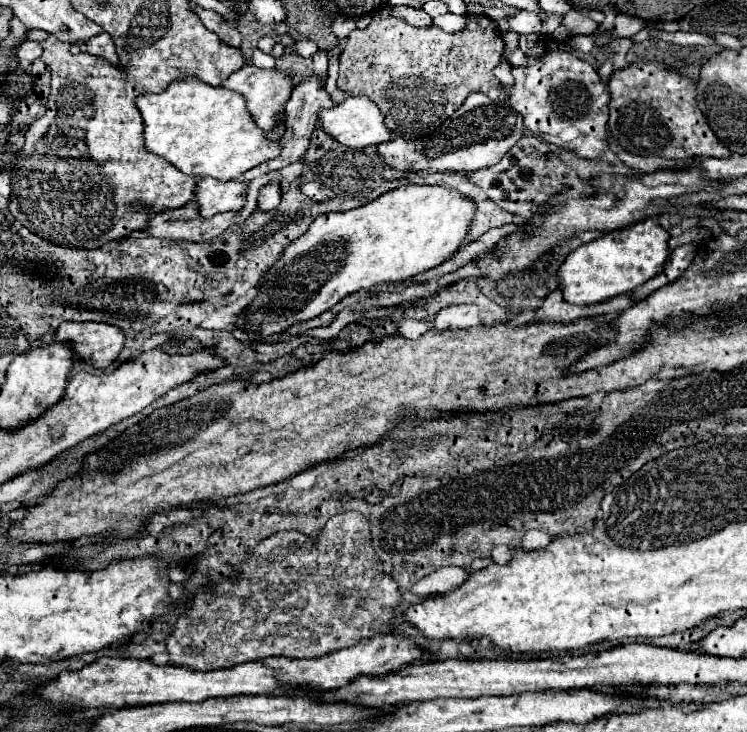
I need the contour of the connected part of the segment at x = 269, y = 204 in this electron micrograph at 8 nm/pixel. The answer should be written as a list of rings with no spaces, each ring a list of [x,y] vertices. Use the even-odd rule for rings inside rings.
[[[271,183],[267,187],[263,187],[259,191],[259,201],[257,201],[257,209],[259,211],[273,211],[281,201],[281,191],[279,191],[279,183]]]

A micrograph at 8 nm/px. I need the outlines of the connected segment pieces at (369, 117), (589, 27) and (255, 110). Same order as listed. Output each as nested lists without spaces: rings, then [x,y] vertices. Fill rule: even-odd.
[[[347,97],[343,103],[339,103],[339,105],[331,107],[331,109],[319,111],[317,115],[319,115],[321,129],[329,137],[333,137],[335,141],[339,141],[341,145],[351,147],[351,149],[365,149],[365,147],[379,145],[379,143],[391,139],[391,133],[383,123],[383,115],[381,115],[379,107],[367,97],[365,99],[363,97]]]
[[[569,11],[563,19],[563,25],[567,31],[571,31],[573,35],[585,35],[585,33],[593,33],[597,29],[597,23],[591,21],[589,17],[583,17],[579,15],[577,11]]]
[[[245,65],[243,69],[235,71],[221,87],[237,91],[245,97],[247,103],[247,111],[253,115],[253,121],[257,123],[257,127],[261,127],[261,131],[273,131],[275,127],[275,115],[285,107],[285,103],[289,101],[291,89],[293,89],[293,81],[287,75],[287,71],[279,71],[279,69],[257,69],[253,65]]]

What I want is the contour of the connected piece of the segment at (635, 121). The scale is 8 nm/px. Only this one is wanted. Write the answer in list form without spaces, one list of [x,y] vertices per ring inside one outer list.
[[[639,61],[627,69],[619,69],[609,81],[609,131],[625,151],[633,155],[657,155],[665,159],[687,159],[687,157],[729,157],[731,151],[713,135],[703,113],[697,109],[695,83],[675,71],[669,71],[659,61]]]

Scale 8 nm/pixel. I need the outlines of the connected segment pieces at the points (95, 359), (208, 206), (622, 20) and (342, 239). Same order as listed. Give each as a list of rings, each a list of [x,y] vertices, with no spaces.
[[[61,323],[53,341],[61,341],[73,347],[75,355],[83,361],[91,361],[97,369],[109,367],[123,349],[123,333],[115,325],[107,323]]]
[[[203,177],[195,183],[195,203],[199,205],[201,217],[209,219],[221,211],[239,211],[245,205],[247,183],[227,181],[221,183],[217,179]]]
[[[617,15],[615,19],[615,35],[617,37],[631,37],[637,31],[643,29],[643,19],[637,17],[627,17],[627,15]]]
[[[403,185],[395,191],[381,195],[379,199],[343,213],[327,213],[317,217],[305,235],[289,243],[279,261],[275,261],[267,275],[259,283],[259,293],[243,311],[243,331],[251,337],[271,337],[287,331],[291,325],[309,321],[331,307],[347,295],[359,291],[371,291],[381,283],[401,283],[417,273],[429,271],[443,261],[447,261],[463,243],[467,229],[475,213],[473,201],[457,195],[451,189],[439,185]]]

